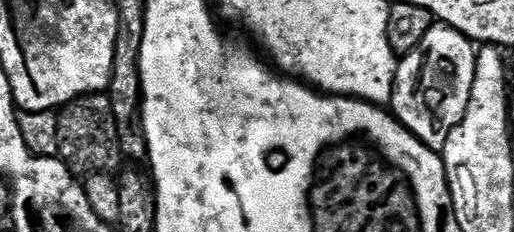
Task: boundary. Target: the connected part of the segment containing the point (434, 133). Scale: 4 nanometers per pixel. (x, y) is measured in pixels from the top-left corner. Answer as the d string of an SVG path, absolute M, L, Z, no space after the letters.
M437 22L425 33L414 50L403 56L397 64L395 89L392 92L390 106L393 116L431 150L443 152L450 131L462 121L462 117L466 113L470 93L473 91L476 54L477 50L473 42L469 41L463 33L445 25L444 22Z

